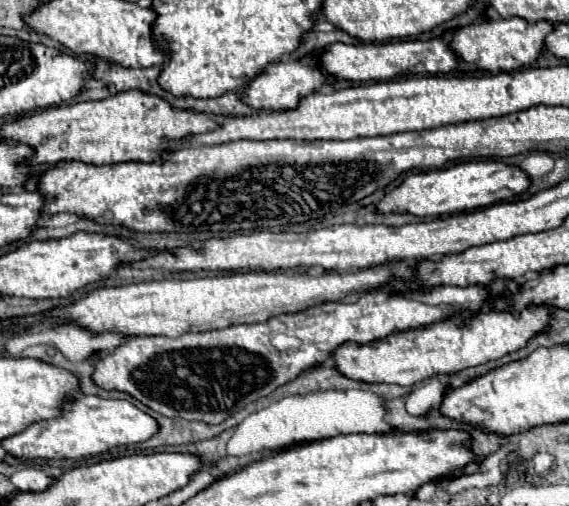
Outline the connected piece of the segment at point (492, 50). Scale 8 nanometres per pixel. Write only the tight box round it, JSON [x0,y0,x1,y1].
[449,18,553,72]

